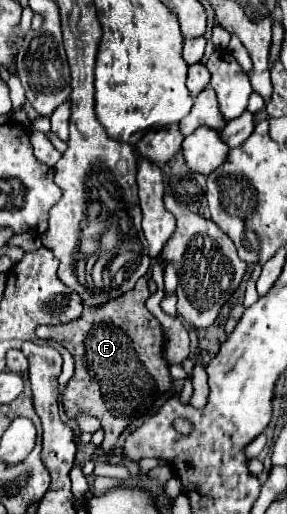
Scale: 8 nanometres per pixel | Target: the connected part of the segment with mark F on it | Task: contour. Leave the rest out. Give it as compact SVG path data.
M142 277L132 291L102 305L100 309L86 307L82 317L70 323L54 329L36 329L38 337L54 339L72 353L76 371L62 393L62 407L68 419L76 417L80 411L88 411L102 421L106 435L100 447L106 455L112 453L118 435L172 387L170 365L164 359L166 337L158 319L144 305L148 297L150 291Z

